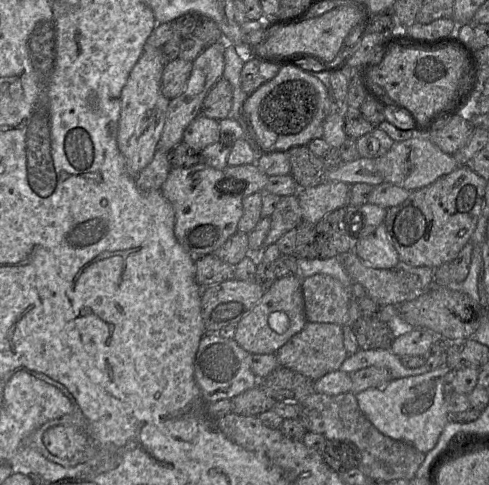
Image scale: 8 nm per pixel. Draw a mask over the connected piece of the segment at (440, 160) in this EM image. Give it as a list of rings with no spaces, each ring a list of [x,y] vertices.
[[[413,137],[404,141],[394,141],[391,148],[375,161],[384,182],[408,191],[426,187],[459,167],[454,156],[443,152],[429,137]]]

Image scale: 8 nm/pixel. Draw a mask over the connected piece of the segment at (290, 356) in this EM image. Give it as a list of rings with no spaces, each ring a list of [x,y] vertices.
[[[307,322],[303,330],[292,337],[276,353],[279,365],[316,381],[324,375],[340,370],[348,357],[343,338],[343,326],[334,323]]]

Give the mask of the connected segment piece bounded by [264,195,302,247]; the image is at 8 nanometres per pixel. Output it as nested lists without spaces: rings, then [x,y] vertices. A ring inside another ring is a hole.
[[[297,195],[282,196],[270,219],[271,225],[264,247],[276,243],[288,231],[296,230],[302,222],[302,211]]]

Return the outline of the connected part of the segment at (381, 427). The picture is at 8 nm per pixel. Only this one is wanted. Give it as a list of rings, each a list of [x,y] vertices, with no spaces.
[[[444,365],[422,375],[392,379],[382,387],[357,393],[358,405],[379,432],[411,444],[426,454],[436,446],[445,425],[450,421],[443,385],[448,371],[451,370]]]

